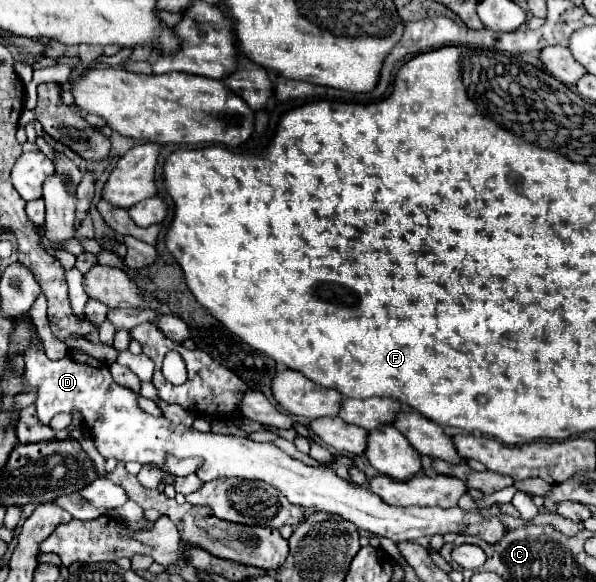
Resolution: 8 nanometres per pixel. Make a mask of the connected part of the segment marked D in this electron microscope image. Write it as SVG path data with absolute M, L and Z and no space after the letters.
M40 338L32 340L32 344L28 346L28 350L24 352L24 360L26 360L26 372L22 376L22 392L28 392L32 388L38 388L36 392L36 412L42 424L48 424L56 414L60 412L68 412L72 414L72 410L78 410L82 416L82 428L86 430L86 434L92 438L96 450L102 454L104 460L108 458L116 458L118 462L140 462L140 464L148 464L154 462L158 466L166 464L168 456L174 458L202 458L202 466L196 470L196 476L202 482L208 480L216 480L222 476L236 476L236 478L248 478L248 480L264 480L272 486L276 486L292 504L300 504L308 510L322 510L328 514L338 514L344 520L356 524L362 530L368 530L376 536L384 536L398 542L414 542L420 536L432 536L436 532L446 534L446 532L462 532L462 534L478 534L482 536L486 542L496 542L498 538L504 536L506 528L502 526L500 520L496 518L484 518L480 514L466 514L462 512L458 506L456 508L394 508L390 504L386 504L384 500L380 500L366 484L352 484L344 478L340 478L332 468L314 468L314 466L306 466L300 460L284 454L280 448L276 448L274 444L260 444L254 442L250 438L236 438L236 436L224 436L224 434L212 434L212 432L196 432L188 426L174 426L170 420L166 418L154 418L150 414L146 414L140 406L138 406L138 394L126 386L120 386L112 380L108 364L94 360L92 356L88 356L82 350L68 350L68 356L64 356L58 362L52 362L46 358L44 354L44 344Z

